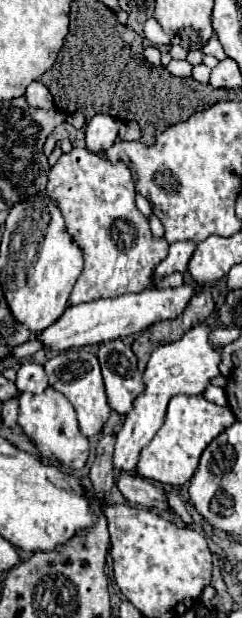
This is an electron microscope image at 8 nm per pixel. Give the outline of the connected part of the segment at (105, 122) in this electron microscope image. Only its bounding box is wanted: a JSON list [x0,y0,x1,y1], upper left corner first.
[86,115,120,153]

